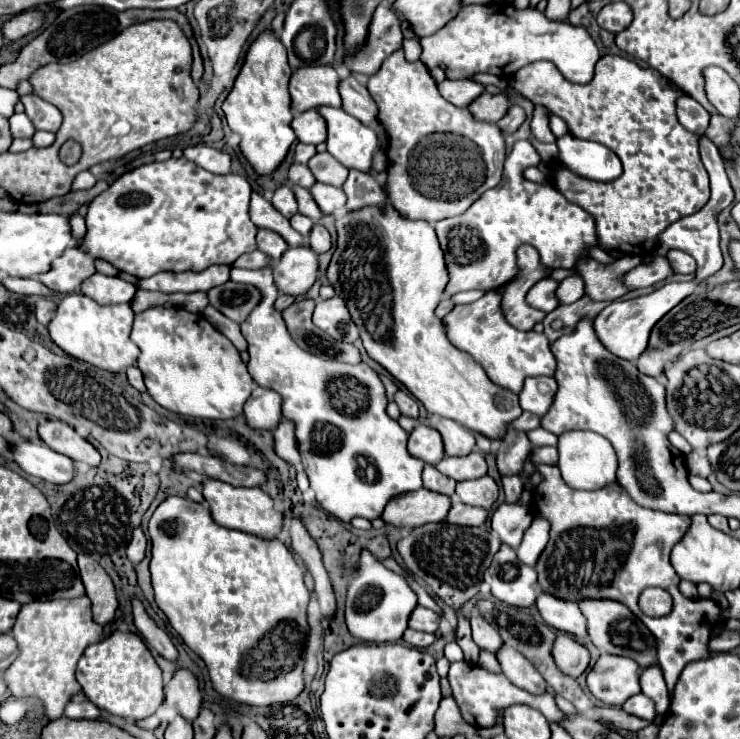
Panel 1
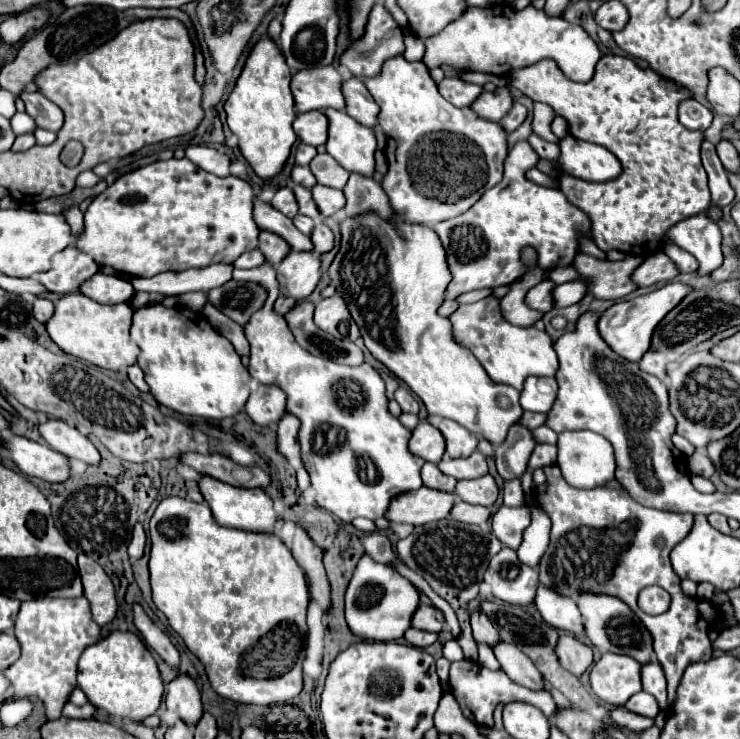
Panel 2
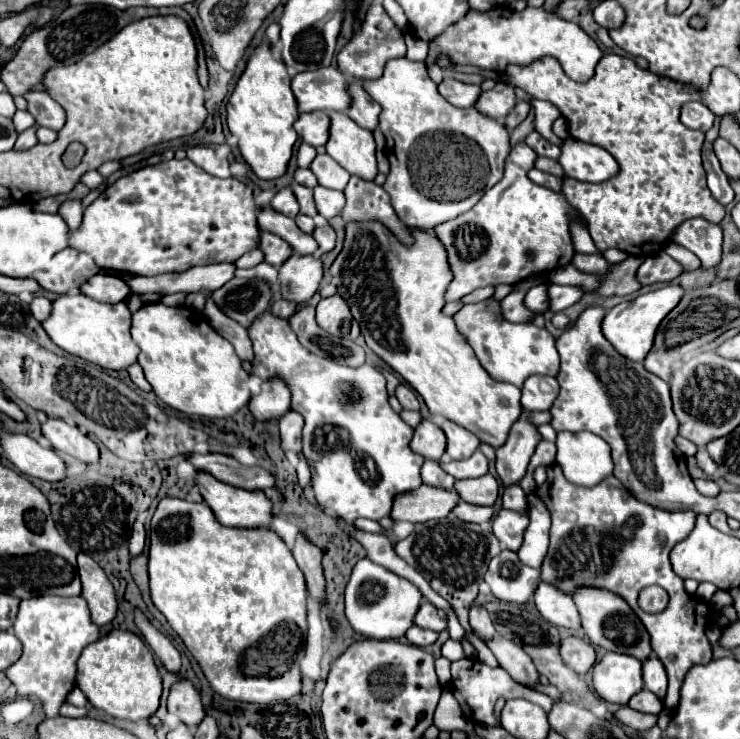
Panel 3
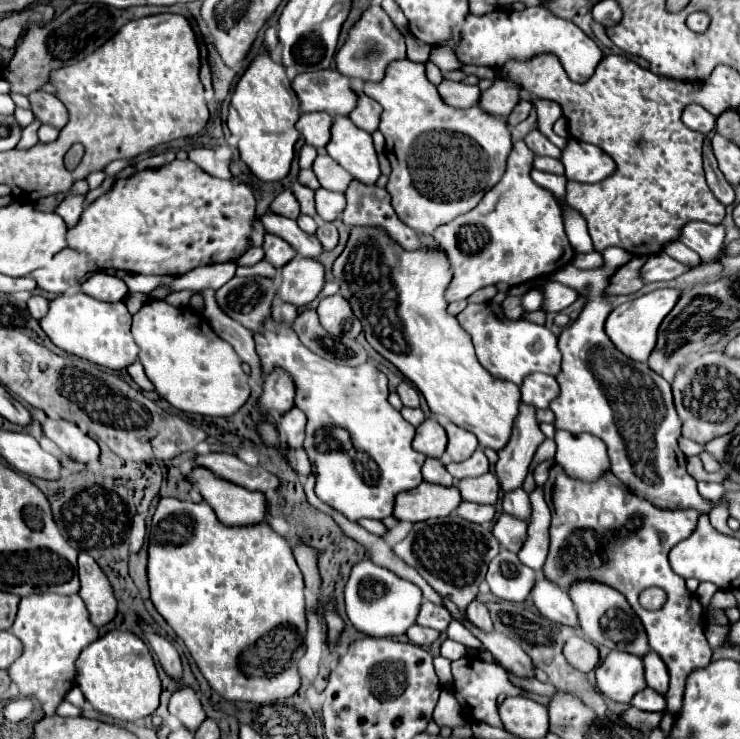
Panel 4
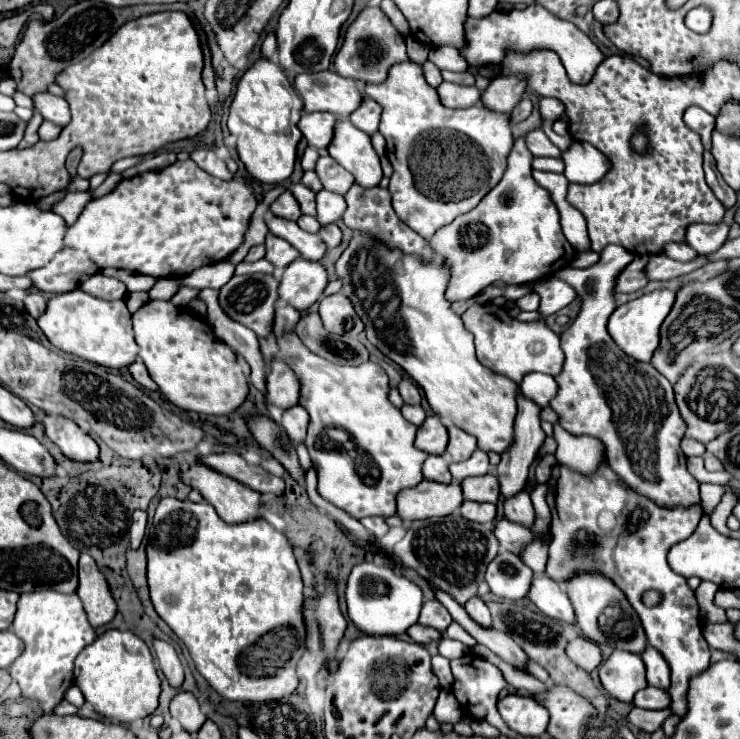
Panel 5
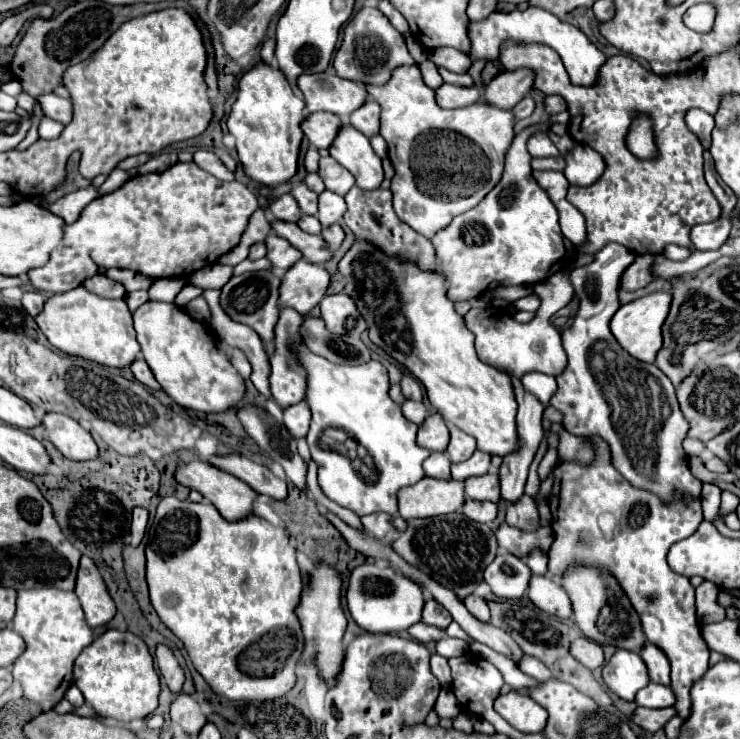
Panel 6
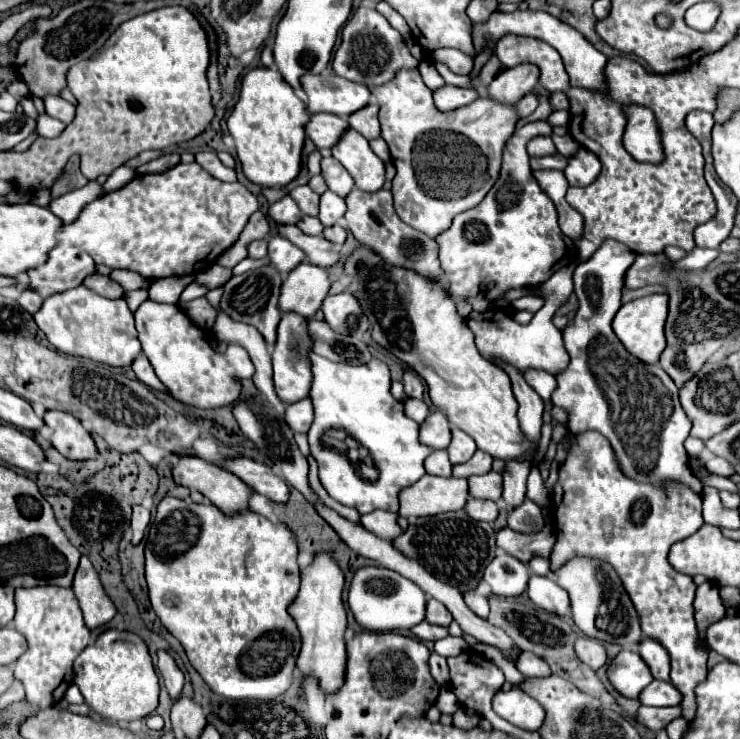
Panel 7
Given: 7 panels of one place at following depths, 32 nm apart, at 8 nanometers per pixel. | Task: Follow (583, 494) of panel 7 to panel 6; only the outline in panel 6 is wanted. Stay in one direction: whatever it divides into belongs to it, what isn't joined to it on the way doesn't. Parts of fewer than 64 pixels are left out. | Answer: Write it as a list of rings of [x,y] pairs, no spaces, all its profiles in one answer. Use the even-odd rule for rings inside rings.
[[[596,440],[596,460],[590,468],[580,468],[576,464],[558,464],[554,468],[554,482],[556,482],[556,506],[552,510],[552,530],[554,530],[554,542],[548,550],[548,574],[554,578],[560,578],[568,566],[574,566],[576,562],[588,562],[590,566],[606,566],[606,570],[612,570],[616,574],[616,582],[624,592],[628,594],[632,606],[638,610],[638,616],[642,620],[644,634],[648,642],[664,650],[666,658],[672,666],[672,692],[676,694],[676,706],[678,716],[684,720],[690,716],[690,688],[692,682],[702,678],[704,670],[708,670],[708,656],[710,650],[700,634],[700,624],[696,616],[696,602],[694,602],[694,588],[690,586],[686,576],[676,574],[668,562],[666,554],[674,542],[680,542],[694,534],[698,524],[702,522],[702,508],[700,500],[678,500],[670,504],[662,504],[654,494],[638,490],[630,486],[610,464],[610,452],[604,440]]]

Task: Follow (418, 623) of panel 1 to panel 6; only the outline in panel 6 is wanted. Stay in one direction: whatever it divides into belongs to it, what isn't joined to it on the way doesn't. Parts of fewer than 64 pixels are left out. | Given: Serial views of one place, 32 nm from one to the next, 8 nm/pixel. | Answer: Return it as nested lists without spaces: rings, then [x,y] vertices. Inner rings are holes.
[[[426,600],[426,604],[424,604],[424,614],[422,614],[422,622],[446,630],[448,624],[452,622],[452,616],[450,616],[448,610],[444,610],[444,606],[438,604],[436,600]]]

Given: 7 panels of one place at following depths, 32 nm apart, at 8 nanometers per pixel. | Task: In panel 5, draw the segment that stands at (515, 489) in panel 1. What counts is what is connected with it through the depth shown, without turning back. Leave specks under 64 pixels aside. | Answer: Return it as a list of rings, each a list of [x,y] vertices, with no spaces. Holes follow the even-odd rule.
[[[522,490],[520,494],[516,494],[516,498],[506,498],[504,500],[504,514],[508,520],[520,522],[526,528],[530,528],[534,522],[534,508],[532,508],[528,492]]]

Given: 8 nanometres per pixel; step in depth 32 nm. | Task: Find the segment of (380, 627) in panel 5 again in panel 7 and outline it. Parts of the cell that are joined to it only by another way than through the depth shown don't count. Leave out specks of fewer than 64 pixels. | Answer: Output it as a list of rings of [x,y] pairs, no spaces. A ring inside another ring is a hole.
[[[362,566],[354,572],[348,590],[348,606],[356,622],[370,632],[404,632],[424,620],[424,592],[404,576],[384,566]]]

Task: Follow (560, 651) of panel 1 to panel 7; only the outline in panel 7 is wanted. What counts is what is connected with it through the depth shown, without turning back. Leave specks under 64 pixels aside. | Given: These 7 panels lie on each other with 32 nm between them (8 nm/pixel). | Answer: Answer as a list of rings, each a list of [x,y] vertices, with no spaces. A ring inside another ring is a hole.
[[[586,636],[578,638],[574,650],[576,650],[576,656],[578,656],[584,664],[588,664],[592,670],[598,670],[600,666],[606,664],[606,650],[604,650],[602,644],[596,642],[594,638],[586,638]]]

